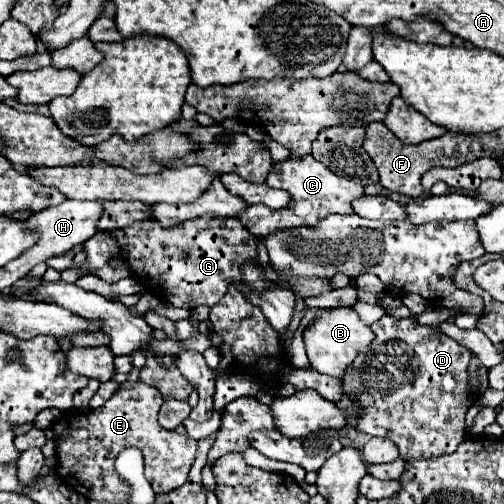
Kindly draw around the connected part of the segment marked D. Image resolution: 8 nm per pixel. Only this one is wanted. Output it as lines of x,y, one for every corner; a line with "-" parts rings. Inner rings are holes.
383,316
371,326
371,330
375,332
375,340
369,344
369,350
365,350
365,356
361,354
343,378
345,394
355,398
363,408
357,428
369,436
395,442
403,460
437,458
457,450
457,446
465,440
465,412
477,402
477,394
471,394
467,386
471,352
453,338
445,336
439,328
419,326
411,318

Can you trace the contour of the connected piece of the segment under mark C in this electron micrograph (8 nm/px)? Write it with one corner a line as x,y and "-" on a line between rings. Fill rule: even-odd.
305,156
303,160
283,160
279,166
271,168
265,184
287,190
291,194
291,202
285,210
277,210
277,212
269,210
267,206
249,206
249,210
241,214
239,220
257,238
265,238
273,232
281,232
297,226
315,226
329,214
353,214
353,206
351,206
353,200
365,194
365,188
359,182
333,174
313,156

